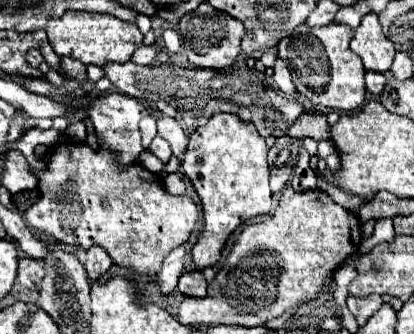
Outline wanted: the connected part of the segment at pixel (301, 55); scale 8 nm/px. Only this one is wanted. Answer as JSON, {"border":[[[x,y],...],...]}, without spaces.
{"border":[[[330,22],[328,26],[308,26],[300,24],[292,36],[280,40],[278,54],[286,62],[296,90],[320,108],[338,108],[342,112],[360,108],[366,100],[364,86],[364,64],[350,50],[352,28],[344,24]]]}

